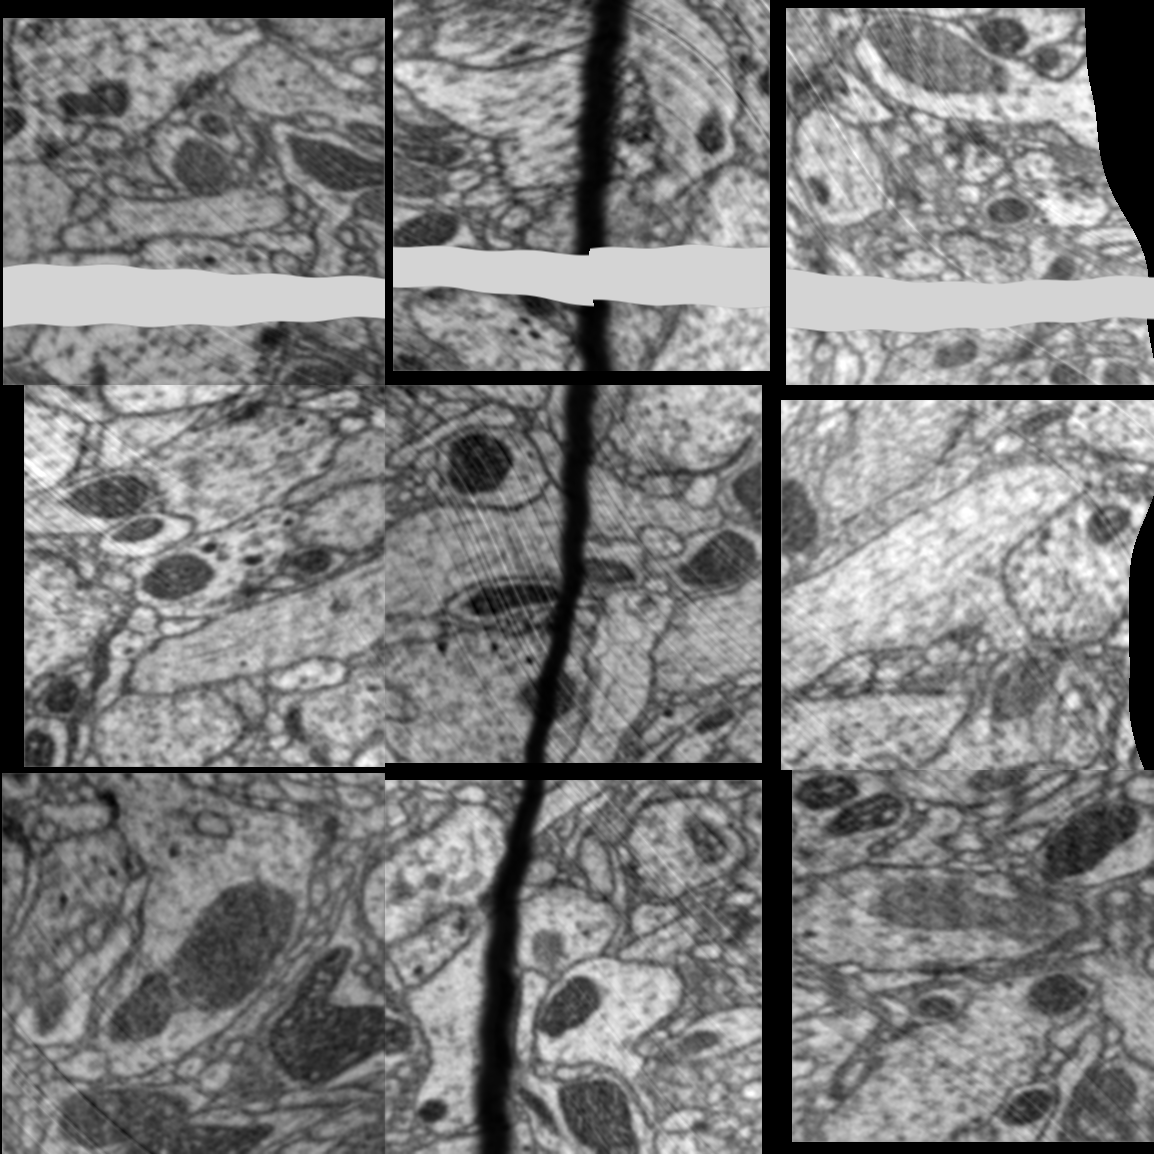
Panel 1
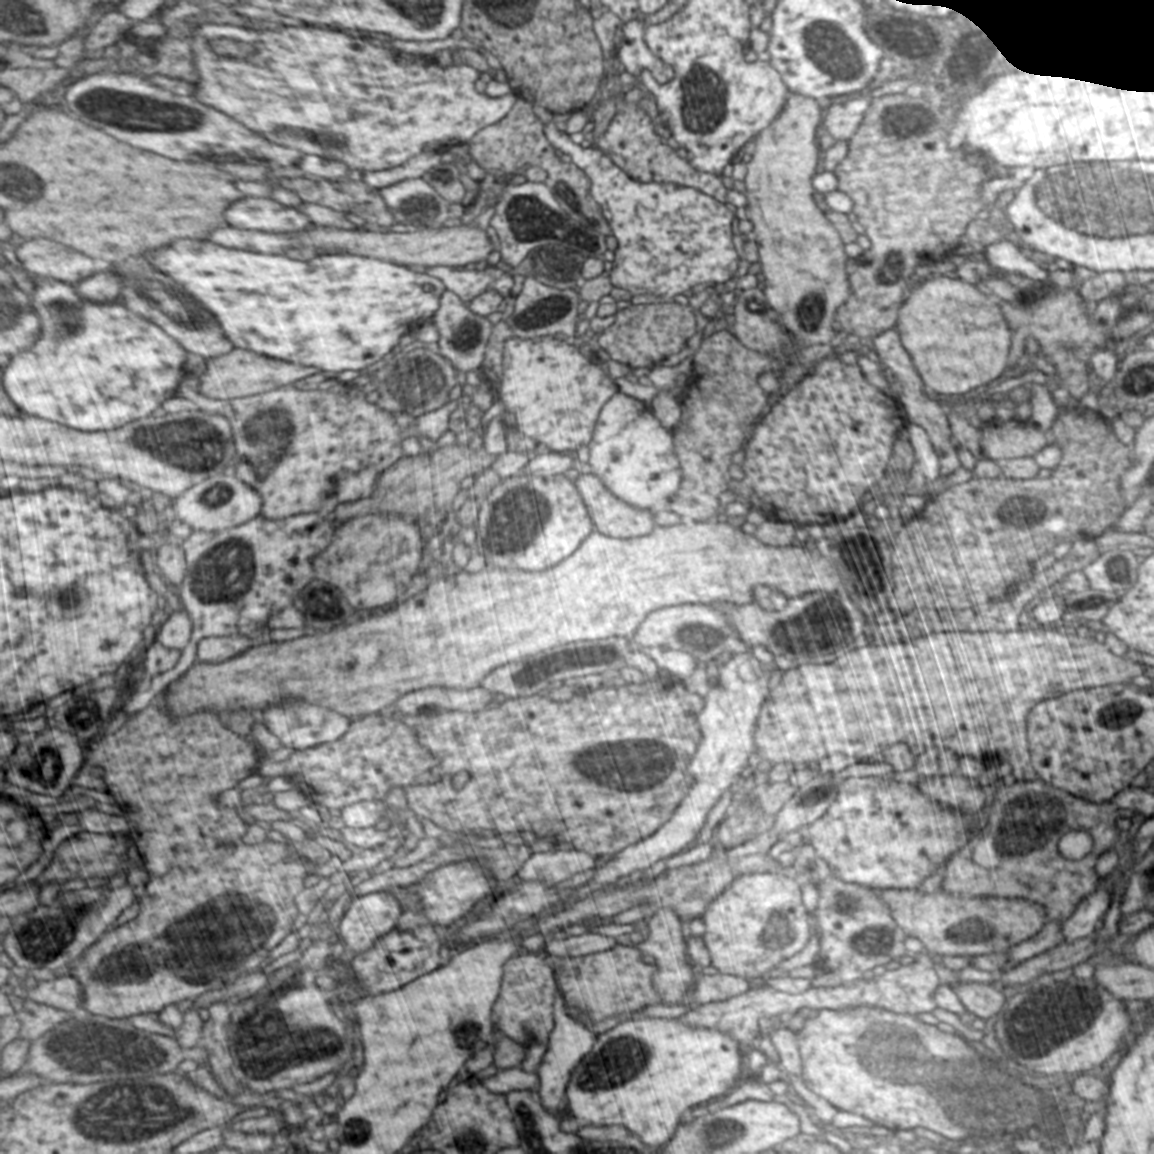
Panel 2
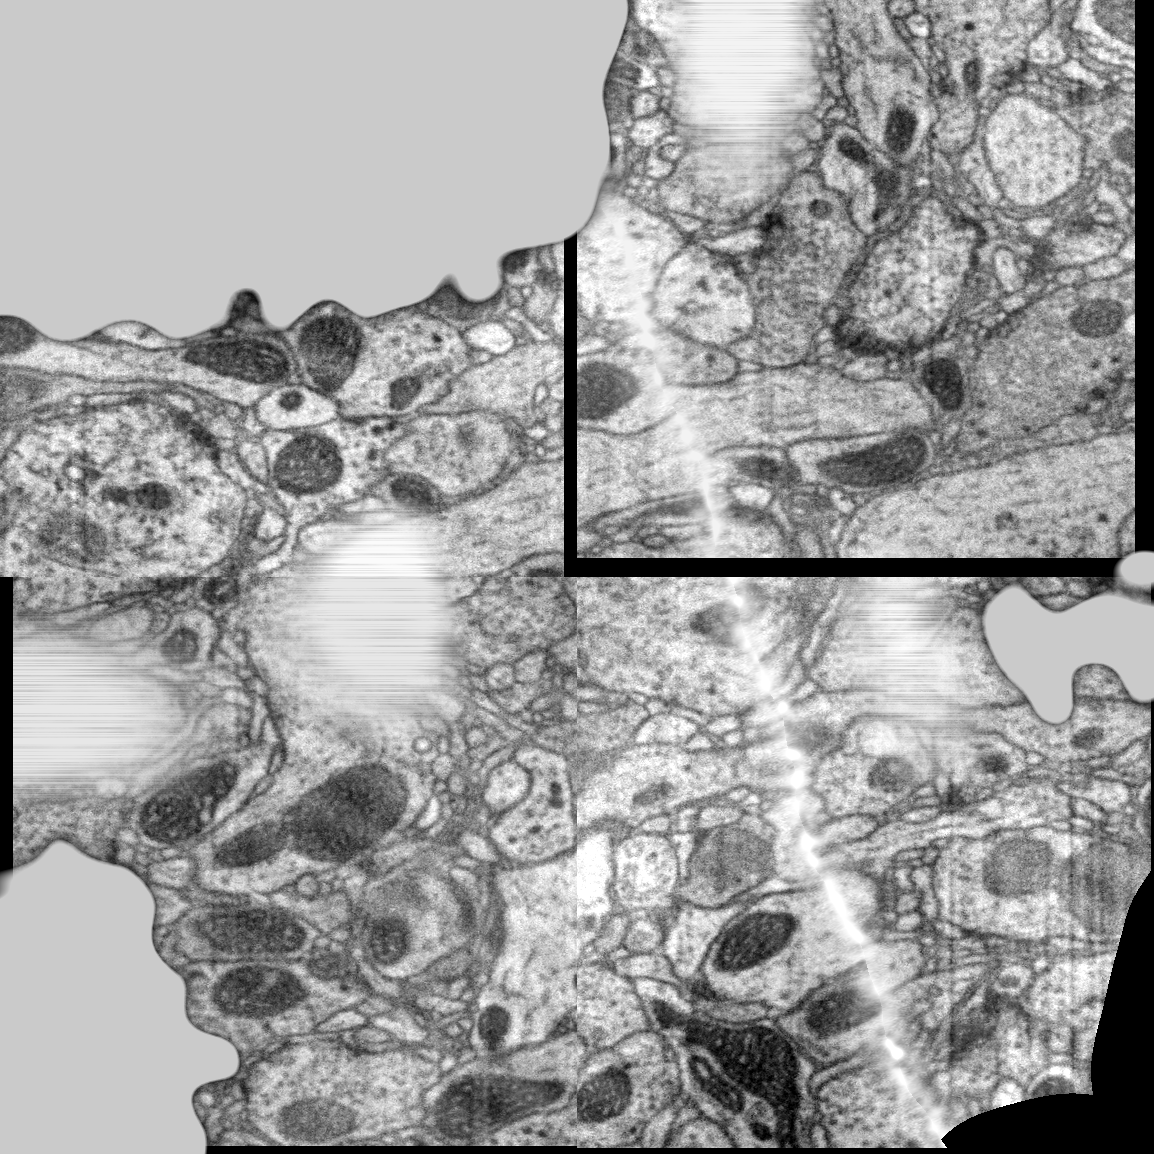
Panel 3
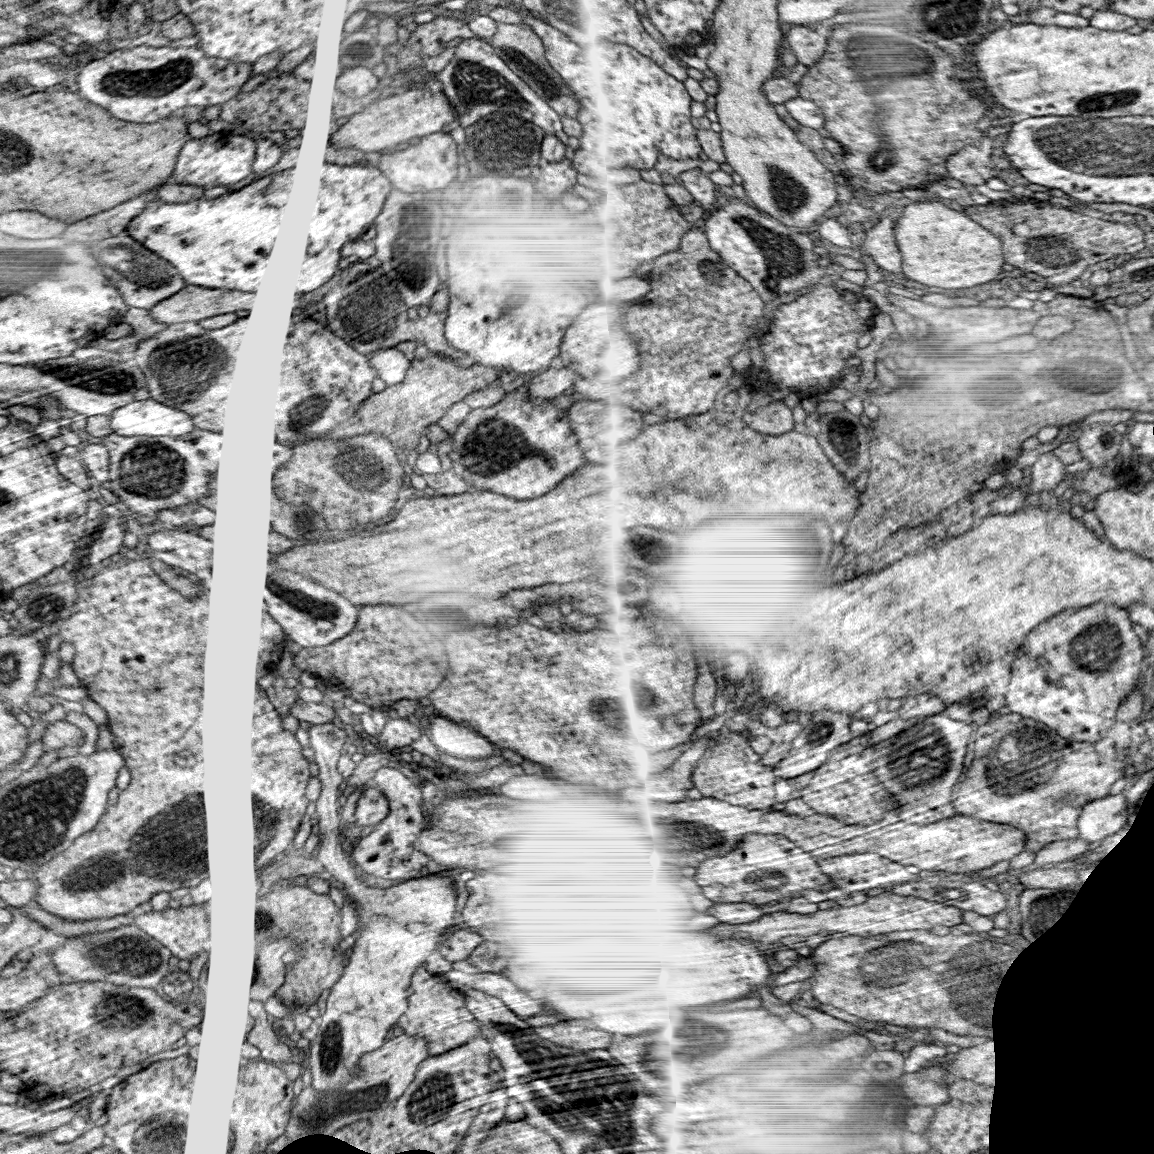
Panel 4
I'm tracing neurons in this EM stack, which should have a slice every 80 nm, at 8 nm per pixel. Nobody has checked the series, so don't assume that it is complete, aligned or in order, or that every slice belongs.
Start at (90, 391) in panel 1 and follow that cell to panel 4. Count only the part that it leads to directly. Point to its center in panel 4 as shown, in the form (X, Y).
(150, 284)

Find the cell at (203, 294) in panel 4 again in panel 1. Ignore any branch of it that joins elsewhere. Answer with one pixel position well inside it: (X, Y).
(130, 440)

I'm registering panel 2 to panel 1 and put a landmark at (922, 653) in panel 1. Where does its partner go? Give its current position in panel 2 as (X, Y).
(955, 760)

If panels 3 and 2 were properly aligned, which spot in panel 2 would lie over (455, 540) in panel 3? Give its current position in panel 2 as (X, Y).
(353, 667)

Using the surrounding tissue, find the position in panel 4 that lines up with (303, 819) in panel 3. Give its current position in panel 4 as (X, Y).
(150, 841)

